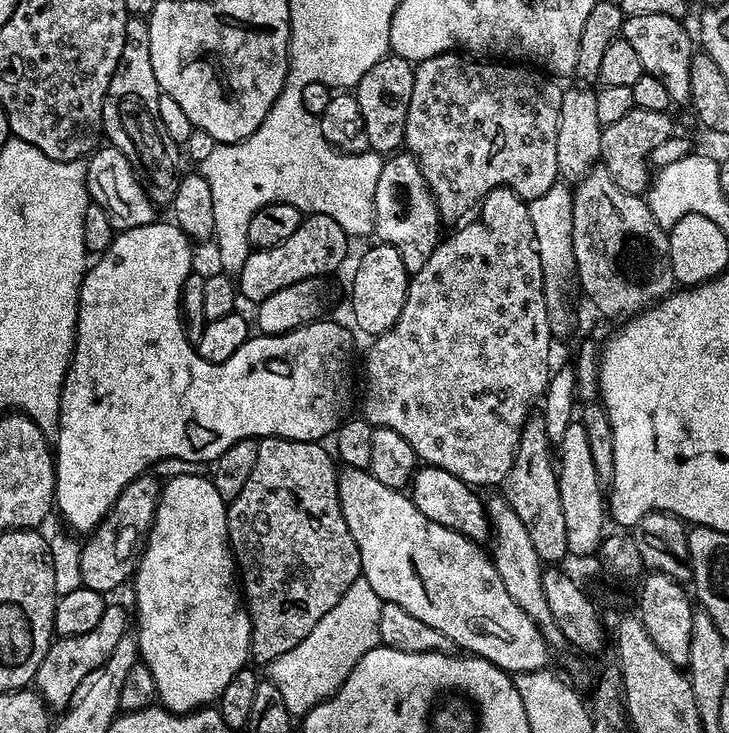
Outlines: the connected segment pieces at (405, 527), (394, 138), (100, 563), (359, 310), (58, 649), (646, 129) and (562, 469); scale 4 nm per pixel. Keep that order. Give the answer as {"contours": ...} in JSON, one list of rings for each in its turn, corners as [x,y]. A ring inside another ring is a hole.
{"contours":[[[[341,467],[336,485],[346,526],[358,546],[362,578],[374,586],[374,594],[378,594],[381,601],[402,606],[402,610],[450,638],[457,649],[488,660],[509,674],[539,672],[549,667],[550,649],[538,626],[530,620],[530,614],[510,598],[506,586],[502,586],[502,578],[498,578],[491,555],[485,549],[483,552],[477,541],[467,540],[462,534],[426,518],[426,514],[414,506],[411,495],[399,488],[382,486],[382,482],[365,469]]],[[[389,54],[370,66],[354,89],[358,106],[362,106],[362,122],[366,126],[368,147],[373,152],[392,154],[404,144],[406,114],[410,110],[410,94],[414,94],[414,68],[402,57]]],[[[152,474],[134,478],[116,500],[111,512],[96,527],[95,532],[80,548],[80,580],[79,583],[90,590],[98,590],[111,594],[119,584],[129,583],[134,572],[134,552],[131,548],[141,539],[142,533],[151,528],[156,513],[156,504],[160,500],[161,481]]],[[[379,242],[373,245],[373,248],[365,250],[352,276],[352,316],[368,338],[390,331],[394,322],[398,322],[398,314],[402,314],[402,306],[406,306],[410,279],[406,266],[402,266],[402,257],[398,255],[398,250],[394,250],[394,246]]],[[[109,603],[105,607],[98,626],[94,626],[94,630],[77,636],[62,636],[53,639],[47,654],[44,655],[38,666],[34,681],[35,691],[40,693],[40,697],[44,699],[49,709],[63,710],[72,703],[74,690],[78,690],[78,682],[82,682],[82,678],[86,678],[90,670],[98,670],[98,666],[102,666],[106,658],[110,658],[114,646],[118,646],[118,638],[122,638],[129,628],[129,613],[127,616],[118,605]]],[[[635,107],[630,110],[630,114],[626,114],[626,118],[607,125],[603,129],[600,152],[602,167],[608,171],[610,178],[614,178],[614,182],[618,182],[618,186],[622,186],[622,190],[635,196],[647,193],[650,187],[652,151],[656,146],[662,146],[662,142],[666,142],[666,138],[674,134],[670,117],[668,112],[642,110]]],[[[586,430],[581,432],[566,432],[558,445],[558,494],[562,498],[562,514],[566,518],[566,546],[569,553],[576,556],[595,557],[600,551],[600,543],[604,541],[604,516],[606,520],[606,492],[600,483],[598,473],[594,471],[594,457],[590,454],[590,445],[586,439]]]]}

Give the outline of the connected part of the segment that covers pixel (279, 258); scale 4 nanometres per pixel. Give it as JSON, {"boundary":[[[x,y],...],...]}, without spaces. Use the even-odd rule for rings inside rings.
{"boundary":[[[326,214],[305,215],[298,230],[294,230],[294,234],[286,238],[286,242],[249,251],[246,262],[238,273],[239,295],[243,299],[245,296],[246,299],[252,300],[251,302],[259,302],[270,298],[270,294],[276,293],[277,290],[294,286],[294,282],[302,282],[315,276],[327,277],[327,272],[334,271],[347,258],[348,244],[350,237],[342,230],[342,226],[338,226],[338,222],[334,222],[334,218]]]}

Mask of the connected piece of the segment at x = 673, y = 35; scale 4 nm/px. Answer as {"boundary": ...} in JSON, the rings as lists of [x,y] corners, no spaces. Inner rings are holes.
{"boundary":[[[634,14],[624,21],[622,38],[634,46],[647,75],[658,78],[670,93],[673,105],[687,105],[690,96],[690,62],[694,45],[681,21],[670,14]]]}

